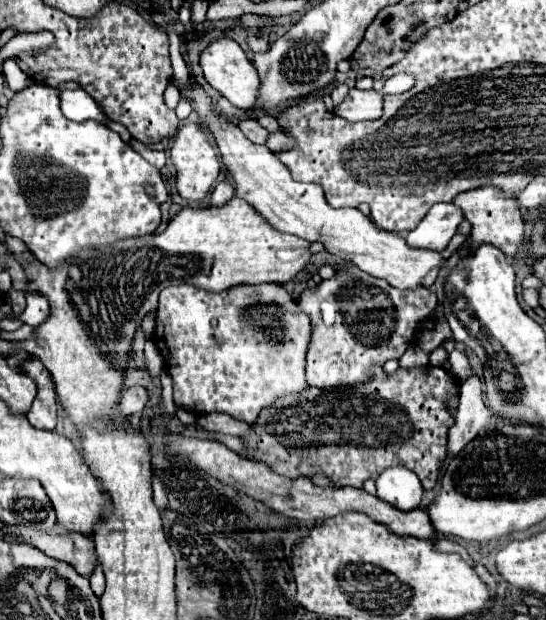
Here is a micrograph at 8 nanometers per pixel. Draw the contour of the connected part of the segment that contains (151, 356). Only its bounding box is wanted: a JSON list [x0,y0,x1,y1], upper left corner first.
[144,341,164,379]

